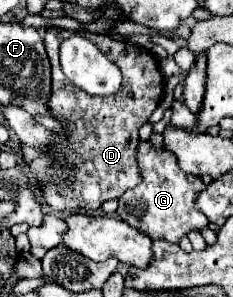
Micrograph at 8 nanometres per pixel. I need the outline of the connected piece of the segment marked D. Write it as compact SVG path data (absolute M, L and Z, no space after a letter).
M48 28L44 32L44 46L46 46L46 52L48 52L48 58L50 58L50 64L52 64L52 98L50 98L50 110L54 112L54 118L56 120L62 120L66 118L70 124L68 124L68 136L62 146L58 146L52 156L44 156L44 154L38 154L34 152L34 148L26 148L26 146L20 146L22 148L22 156L26 160L26 164L30 166L30 170L36 174L38 178L38 184L42 186L44 190L44 196L46 196L46 202L58 210L58 212L76 212L76 210L96 210L100 208L100 204L104 200L110 200L110 198L120 198L128 188L134 188L140 184L142 176L140 176L140 168L136 164L136 156L134 156L134 150L140 142L138 138L138 130L144 122L148 122L150 114L158 108L160 100L162 100L162 92L164 92L164 74L160 70L160 64L158 64L158 58L148 52L146 48L142 46L136 46L136 44L130 44L130 42L122 42L122 40L112 40L110 36L106 34L100 34L100 52L106 54L106 58L110 58L120 70L122 70L122 88L120 92L116 92L114 96L86 96L86 92L78 90L60 70L60 62L58 62L58 48L62 44L62 40L70 38L72 36L72 30L62 30L62 28Z

